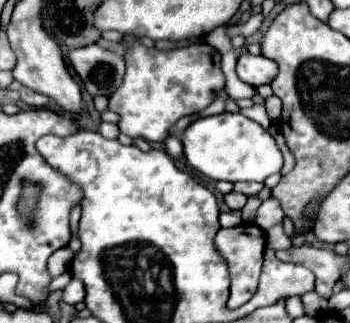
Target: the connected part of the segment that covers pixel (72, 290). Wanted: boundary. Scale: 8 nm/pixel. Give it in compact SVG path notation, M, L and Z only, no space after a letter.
M72 279L70 285L64 289L64 295L62 295L62 301L68 303L68 305L76 305L84 299L84 285L78 281L78 279Z

